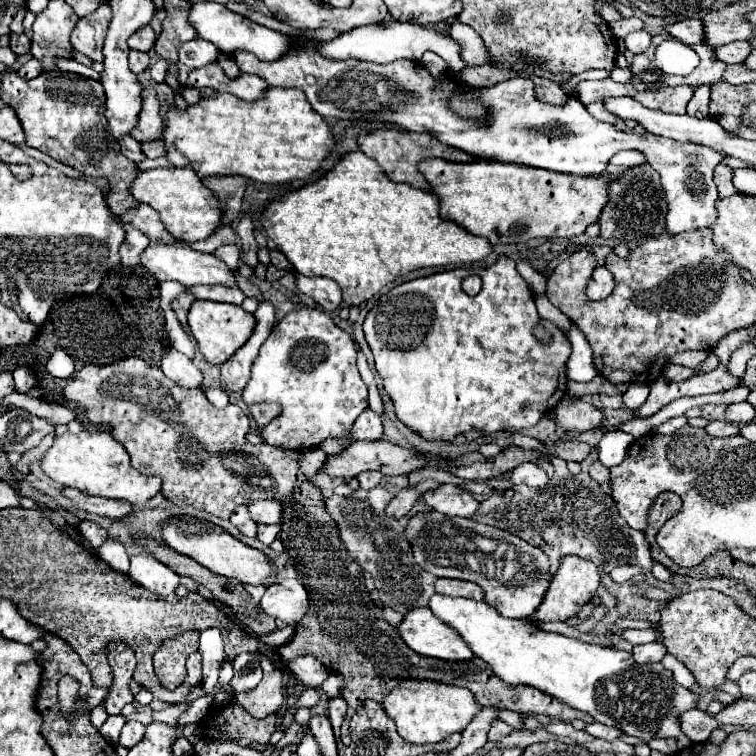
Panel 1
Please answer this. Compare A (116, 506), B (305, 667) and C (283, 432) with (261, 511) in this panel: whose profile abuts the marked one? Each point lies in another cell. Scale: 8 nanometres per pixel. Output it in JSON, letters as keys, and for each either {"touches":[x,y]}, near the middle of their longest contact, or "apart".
{"A":"apart","B":"apart","C":"apart"}

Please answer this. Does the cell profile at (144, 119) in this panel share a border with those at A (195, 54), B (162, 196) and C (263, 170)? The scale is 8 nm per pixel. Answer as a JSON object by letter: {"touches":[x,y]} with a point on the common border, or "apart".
{"A":"apart","B":"apart","C":{"touches":[161,129]}}

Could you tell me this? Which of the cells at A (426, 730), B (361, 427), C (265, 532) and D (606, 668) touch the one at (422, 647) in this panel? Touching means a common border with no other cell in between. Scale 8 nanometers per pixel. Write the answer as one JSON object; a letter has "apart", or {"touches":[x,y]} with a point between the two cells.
{"A":"apart","B":"apart","C":"apart","D":{"touches":[454,629]}}

